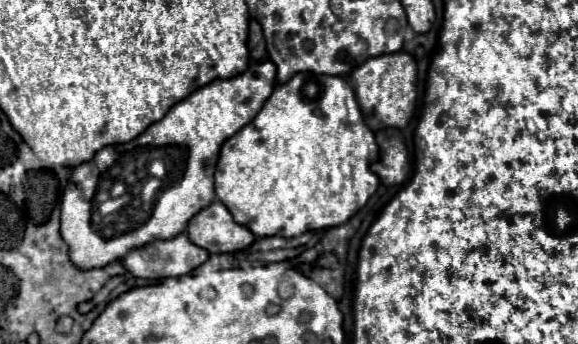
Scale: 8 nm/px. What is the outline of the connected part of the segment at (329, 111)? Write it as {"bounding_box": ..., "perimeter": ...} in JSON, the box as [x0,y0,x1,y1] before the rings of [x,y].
{"bounding_box":[215,73,379,239],"perimeter":[[[295,73],[289,81],[279,83],[275,87],[275,91],[271,93],[271,97],[265,101],[263,109],[257,113],[257,117],[251,123],[247,123],[237,135],[233,135],[231,139],[227,139],[223,143],[221,155],[219,155],[217,167],[215,167],[215,193],[225,203],[225,207],[231,211],[231,215],[235,217],[235,221],[241,223],[241,225],[245,225],[247,229],[251,229],[255,237],[259,237],[259,239],[273,237],[273,235],[279,235],[279,237],[295,237],[295,235],[301,235],[305,231],[317,231],[317,229],[327,229],[327,227],[341,225],[341,223],[345,223],[351,215],[355,215],[369,201],[369,197],[379,187],[379,177],[371,171],[371,165],[377,161],[375,159],[375,153],[377,153],[377,159],[379,159],[379,147],[375,143],[373,131],[363,121],[363,115],[361,115],[361,109],[357,105],[353,87],[343,77],[339,77],[339,75]]]}

